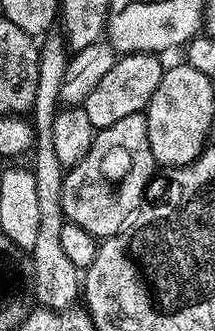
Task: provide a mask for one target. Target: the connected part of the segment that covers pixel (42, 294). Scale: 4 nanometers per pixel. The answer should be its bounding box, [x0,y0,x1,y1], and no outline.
[30,36,82,310]

